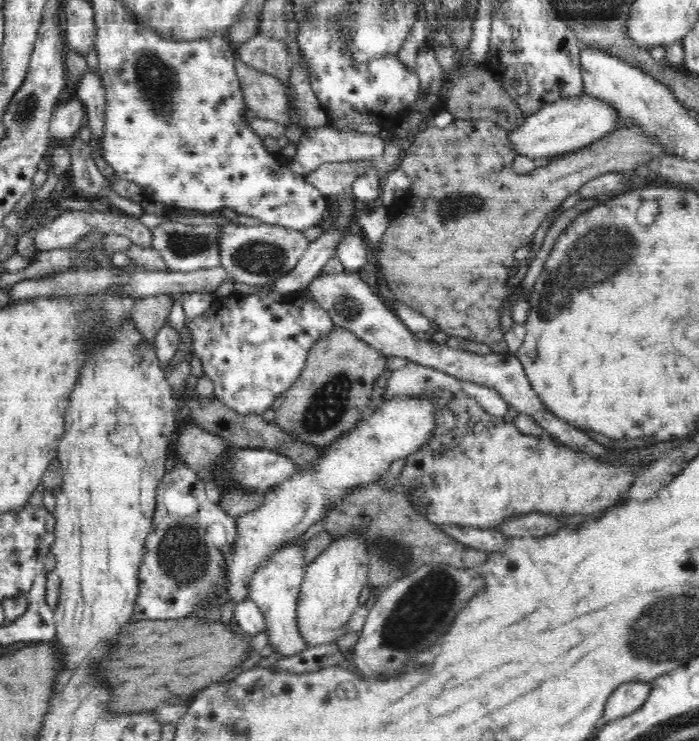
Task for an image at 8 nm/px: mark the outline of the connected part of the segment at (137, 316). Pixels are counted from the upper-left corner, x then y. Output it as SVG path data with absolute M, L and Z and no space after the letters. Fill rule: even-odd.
M165 294L146 296L133 304L131 315L136 321L138 331L150 344L155 344L155 336L166 324L171 308L172 296Z

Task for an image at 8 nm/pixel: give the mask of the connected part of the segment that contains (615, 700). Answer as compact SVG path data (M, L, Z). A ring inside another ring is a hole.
M632 681L622 684L605 704L602 723L622 718L638 710L646 702L650 692L649 682Z

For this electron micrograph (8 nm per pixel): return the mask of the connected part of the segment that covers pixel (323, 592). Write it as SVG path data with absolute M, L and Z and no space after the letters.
M362 532L338 536L336 542L307 566L298 596L297 621L301 635L310 647L338 642L346 634L346 622L358 608L358 596L367 579L368 552L364 538Z

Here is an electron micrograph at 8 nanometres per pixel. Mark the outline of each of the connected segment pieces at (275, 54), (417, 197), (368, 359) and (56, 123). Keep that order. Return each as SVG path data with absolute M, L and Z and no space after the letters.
M256 36L250 38L244 44L234 47L238 51L238 59L242 63L252 66L256 71L278 77L286 86L287 103L289 106L290 124L298 125L298 117L294 109L294 98L290 99L290 91L287 90L289 77L292 70L292 60L286 42L268 36Z
M455 119L445 128L429 122L416 132L414 142L398 168L410 177L412 184L407 192L412 192L412 200L416 204L422 202L422 206L412 206L404 214L389 218L392 222L386 228L382 242L376 246L376 253L384 281L396 300L423 313L450 337L481 342L489 346L492 352L502 354L508 351L508 344L500 328L500 304L504 304L506 296L512 292L506 288L506 284L510 270L516 264L514 250L532 242L534 232L546 216L556 211L561 202L580 190L580 186L584 186L588 180L607 172L630 172L652 157L663 155L663 152L653 139L645 136L641 128L615 129L581 150L552 158L546 166L536 168L532 174L516 174L512 171L512 164L506 166L502 153L498 154L496 160L490 160L488 132L494 132L494 138L499 140L507 134L505 129L490 119Z
M334 324L332 332L312 346L301 376L284 392L286 396L275 411L276 425L299 444L324 448L334 443L362 420L374 383L386 370L386 359L379 350Z
M76 97L54 106L49 124L50 146L58 146L62 142L70 144L86 121L85 104Z

